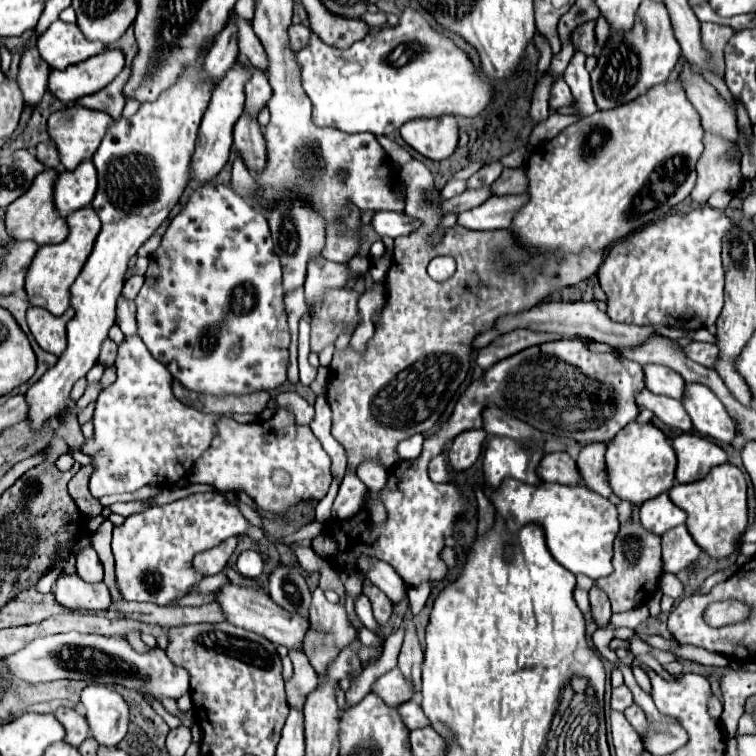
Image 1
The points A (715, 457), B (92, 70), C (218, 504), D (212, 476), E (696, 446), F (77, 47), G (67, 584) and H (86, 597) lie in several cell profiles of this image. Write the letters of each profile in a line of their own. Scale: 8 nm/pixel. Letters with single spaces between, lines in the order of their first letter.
A E
B
C
D
F
G H

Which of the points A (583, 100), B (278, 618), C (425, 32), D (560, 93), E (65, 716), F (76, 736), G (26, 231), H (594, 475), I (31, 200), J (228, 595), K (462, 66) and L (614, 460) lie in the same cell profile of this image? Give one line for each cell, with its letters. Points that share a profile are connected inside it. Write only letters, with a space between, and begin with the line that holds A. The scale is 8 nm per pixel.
A
B J
C K
D
E F
G I
H
L

